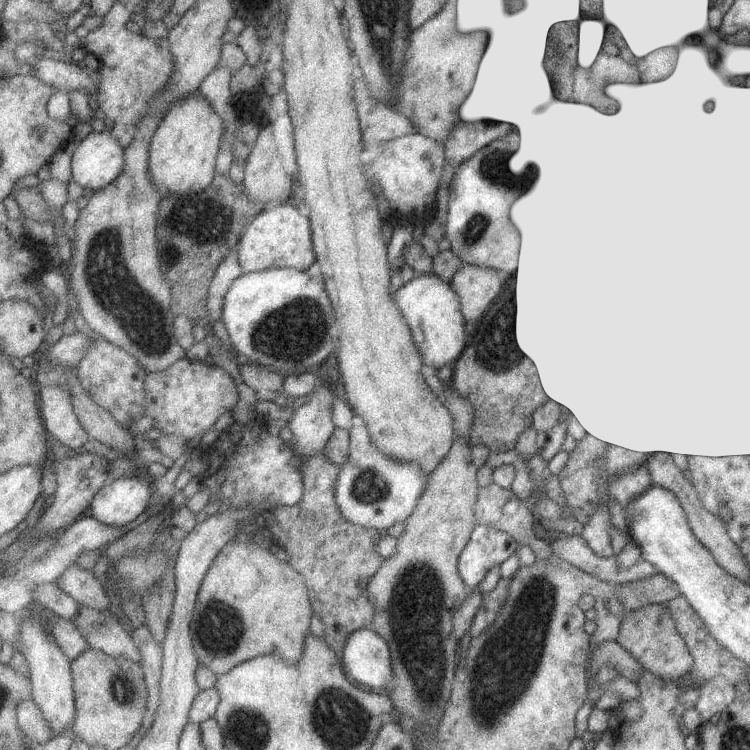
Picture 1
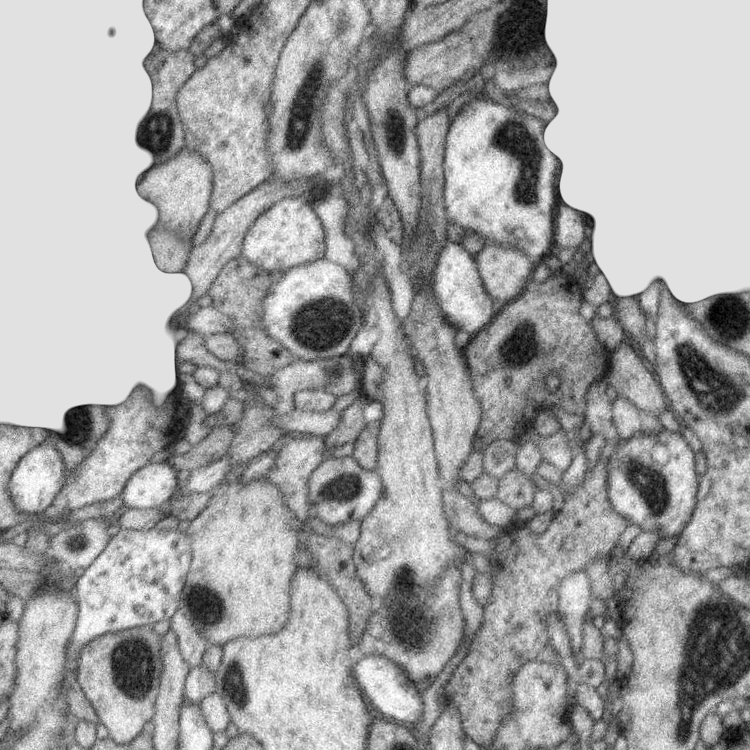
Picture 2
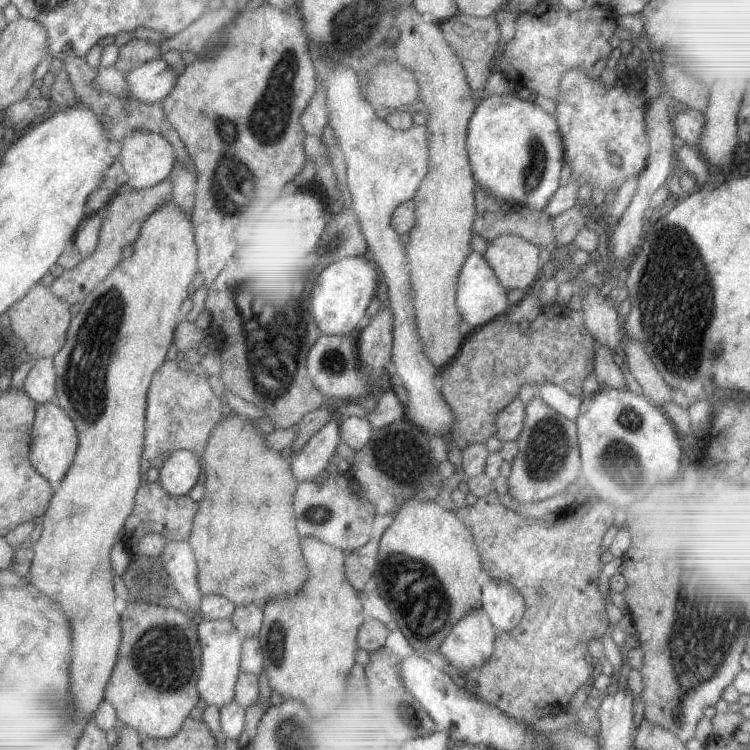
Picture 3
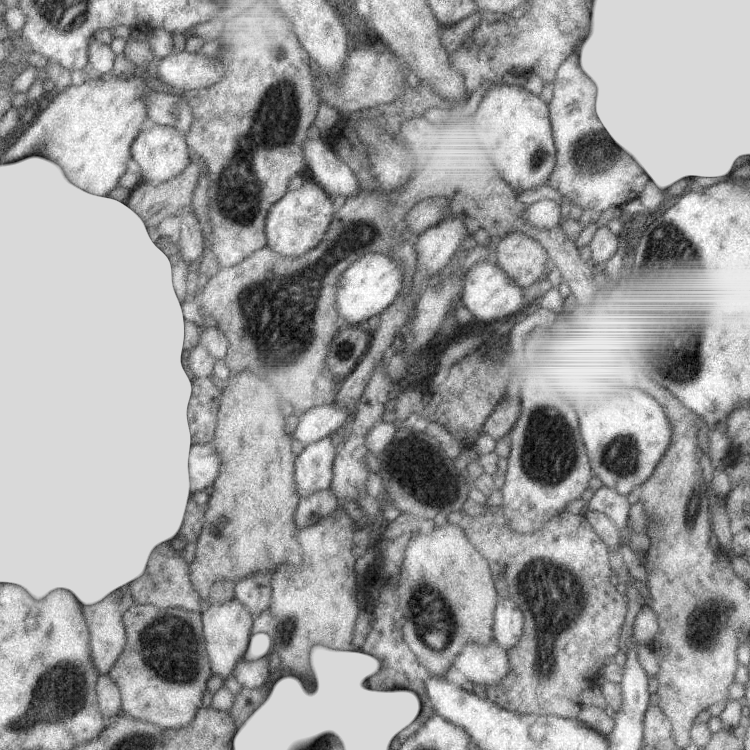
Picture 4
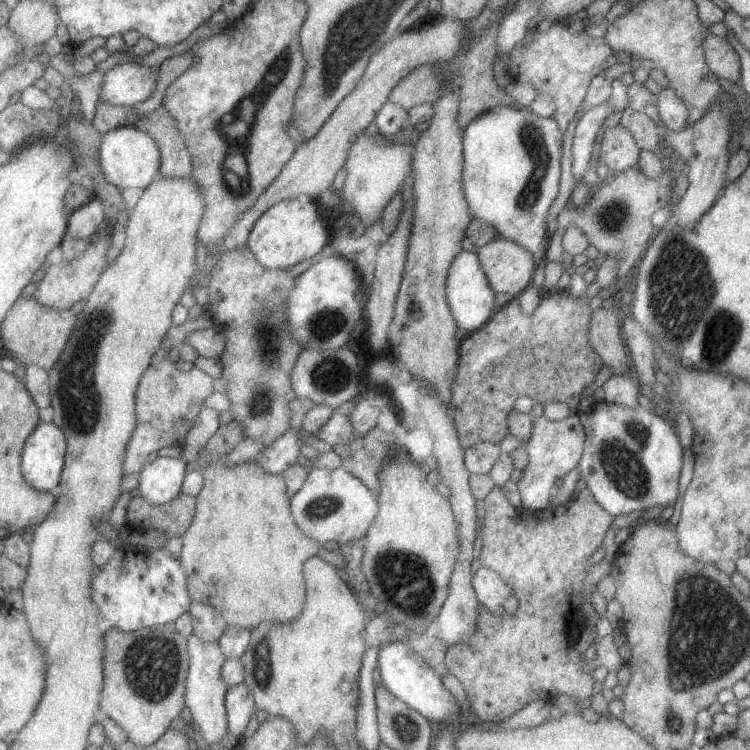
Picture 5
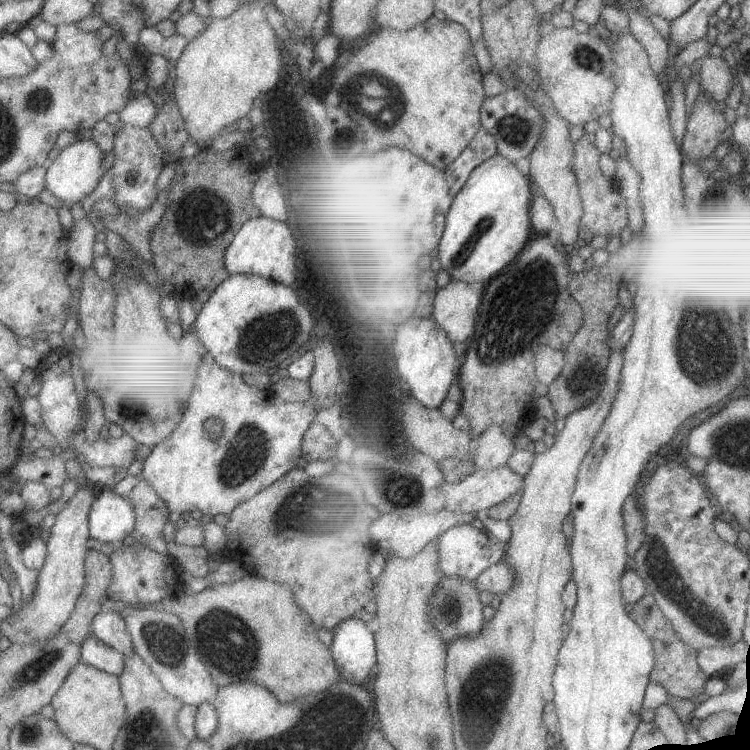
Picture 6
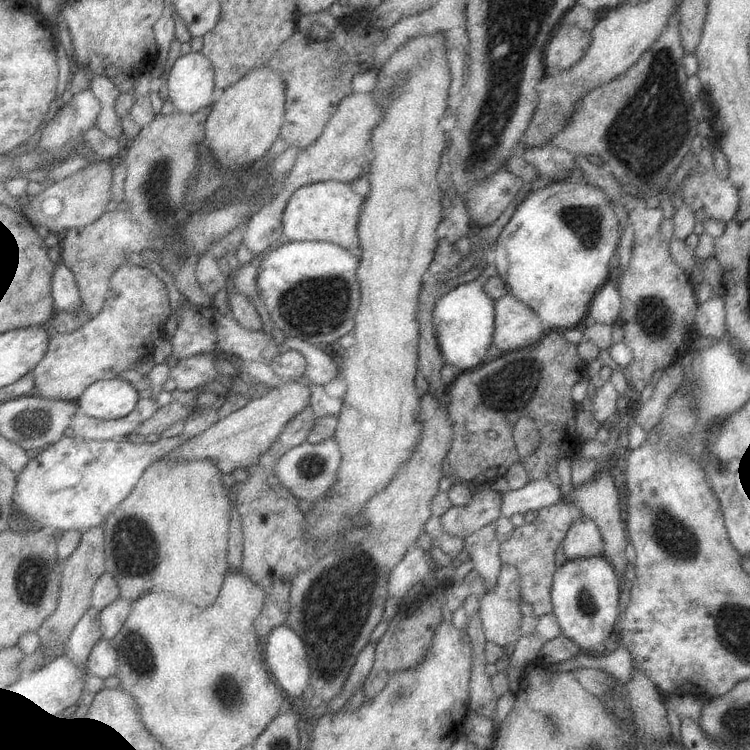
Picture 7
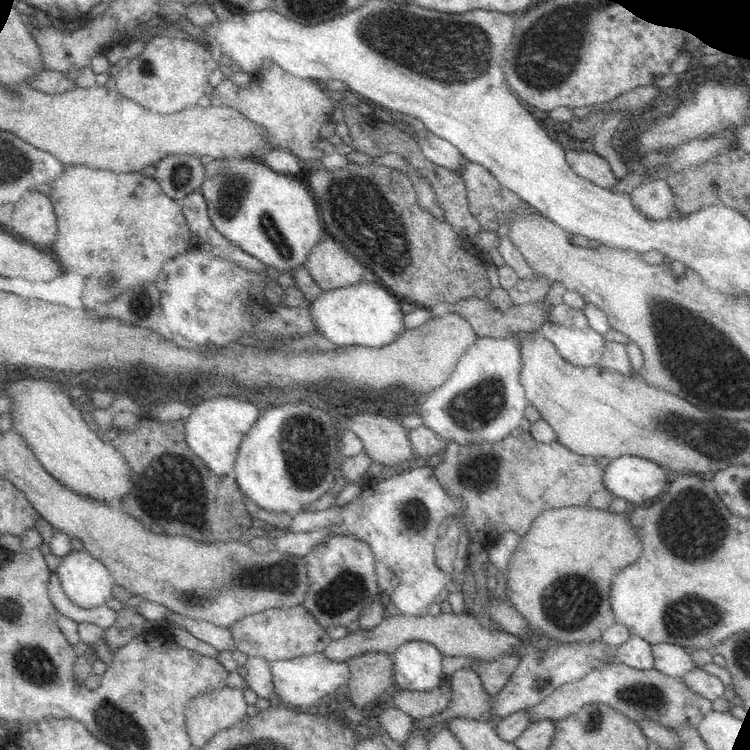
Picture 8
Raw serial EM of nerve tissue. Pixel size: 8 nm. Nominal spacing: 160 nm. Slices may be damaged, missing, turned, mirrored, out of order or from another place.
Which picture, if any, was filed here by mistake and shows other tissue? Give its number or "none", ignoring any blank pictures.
none

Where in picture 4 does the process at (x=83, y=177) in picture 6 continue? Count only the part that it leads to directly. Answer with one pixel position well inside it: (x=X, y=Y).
(x=163, y=152)

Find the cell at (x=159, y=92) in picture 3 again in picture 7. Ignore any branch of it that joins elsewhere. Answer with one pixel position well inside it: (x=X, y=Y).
(x=197, y=5)

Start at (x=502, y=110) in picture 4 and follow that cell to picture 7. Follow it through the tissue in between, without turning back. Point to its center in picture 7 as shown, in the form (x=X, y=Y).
(x=561, y=244)

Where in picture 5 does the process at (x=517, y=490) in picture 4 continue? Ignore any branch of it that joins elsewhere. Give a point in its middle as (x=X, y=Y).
(x=555, y=447)

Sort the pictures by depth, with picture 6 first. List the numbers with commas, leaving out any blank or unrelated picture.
6, 8, 1, 7, 2, 5, 3, 4

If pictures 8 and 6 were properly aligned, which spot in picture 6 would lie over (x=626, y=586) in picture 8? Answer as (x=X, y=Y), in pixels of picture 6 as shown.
(x=256, y=680)

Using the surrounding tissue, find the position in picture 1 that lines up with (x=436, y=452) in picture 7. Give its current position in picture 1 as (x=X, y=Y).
(x=463, y=435)

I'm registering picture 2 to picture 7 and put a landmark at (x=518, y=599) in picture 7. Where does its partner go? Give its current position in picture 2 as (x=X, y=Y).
(x=599, y=544)

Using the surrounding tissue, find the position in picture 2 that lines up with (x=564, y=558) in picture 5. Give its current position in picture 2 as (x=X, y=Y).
(x=572, y=566)

